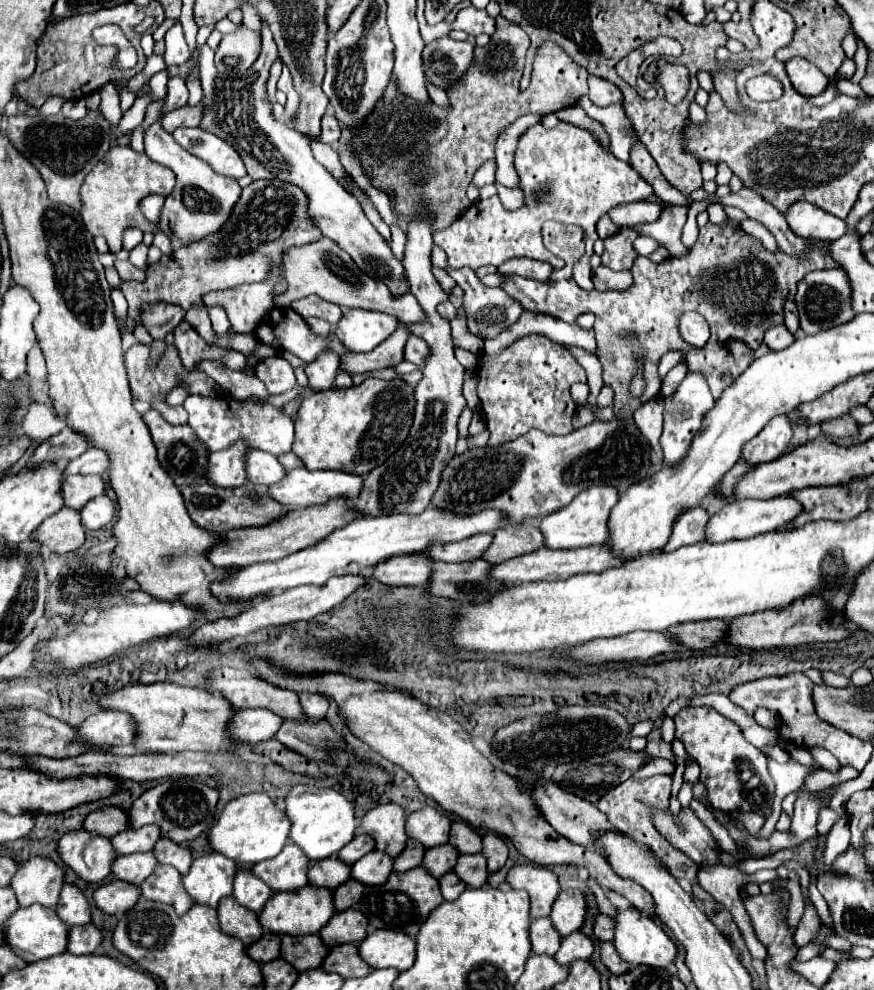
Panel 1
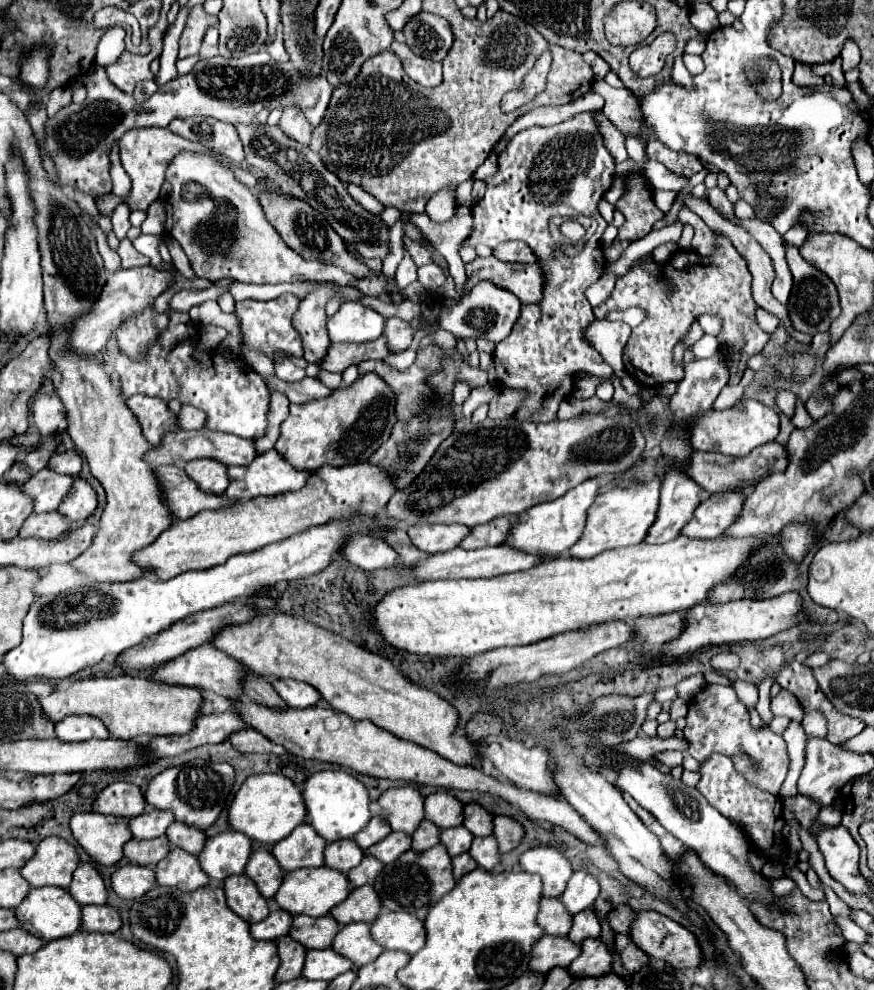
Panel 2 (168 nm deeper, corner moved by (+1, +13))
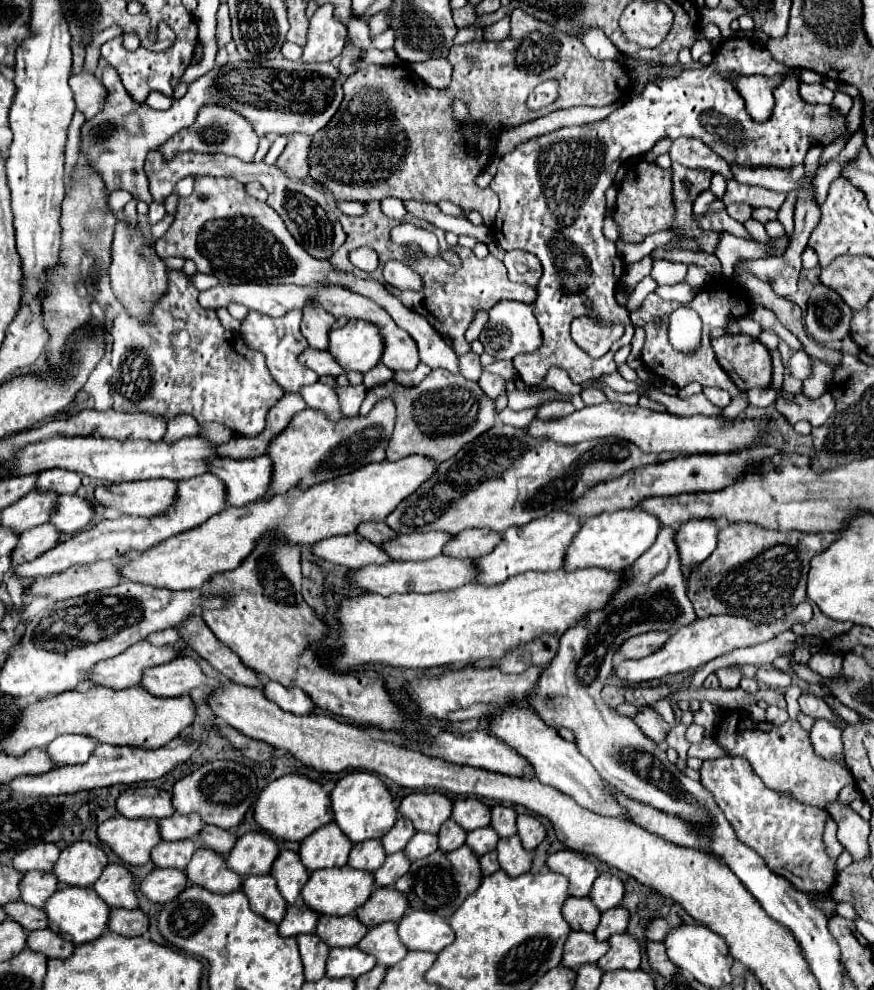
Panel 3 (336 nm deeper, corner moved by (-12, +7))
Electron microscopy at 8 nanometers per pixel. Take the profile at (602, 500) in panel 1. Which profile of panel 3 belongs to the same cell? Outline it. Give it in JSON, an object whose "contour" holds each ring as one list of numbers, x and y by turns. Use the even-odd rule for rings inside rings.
{"contour":[[551,510,551,514,545,514,543,518,531,520,525,526,505,530,501,544,485,558,475,560,475,566,479,572,477,582,499,584,499,582,505,582,509,576,515,576,519,572,521,574,527,570,551,572,551,570,563,568,565,552,579,530,581,530,581,518,567,512,567,510]]}

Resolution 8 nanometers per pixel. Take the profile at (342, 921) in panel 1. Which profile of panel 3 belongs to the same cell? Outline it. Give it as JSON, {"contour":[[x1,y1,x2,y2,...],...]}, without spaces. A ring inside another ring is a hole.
{"contour":[[385,886,385,888,377,888,369,900,355,910,355,916,359,918,361,924,365,926,377,926,381,922,397,922,407,910,407,900,403,898,403,894,399,894,393,886]]}

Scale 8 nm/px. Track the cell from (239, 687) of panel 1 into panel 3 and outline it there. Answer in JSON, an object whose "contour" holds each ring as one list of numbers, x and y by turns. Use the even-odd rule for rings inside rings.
{"contour":[[183,656,175,658,167,666,155,666,143,674,143,688,155,696,183,696,197,686,219,688,221,680,209,678,197,658]]}

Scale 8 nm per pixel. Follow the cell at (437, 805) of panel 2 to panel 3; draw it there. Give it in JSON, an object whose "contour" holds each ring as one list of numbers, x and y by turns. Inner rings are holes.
{"contour":[[459,798,453,802,453,814,451,818,467,832,489,826,491,812,489,806,475,798]]}

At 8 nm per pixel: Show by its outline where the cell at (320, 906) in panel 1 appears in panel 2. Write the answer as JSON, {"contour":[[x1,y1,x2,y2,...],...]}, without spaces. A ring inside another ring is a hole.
{"contour":[[320,866,320,868,300,868,294,872,288,872,274,900,280,908,284,908,290,914,306,914,316,918,316,916,326,916,330,908,346,900,348,894,350,894,348,876,334,868]]}

